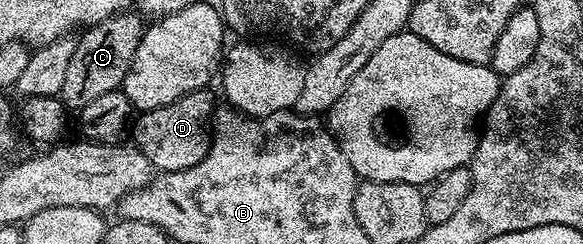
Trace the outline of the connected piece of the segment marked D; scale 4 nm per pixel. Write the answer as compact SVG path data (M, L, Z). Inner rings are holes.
M208 88L196 89L175 99L175 103L144 110L132 122L132 144L153 164L154 170L163 173L183 171L187 167L195 167L195 163L205 158L209 150L215 108L209 92Z

